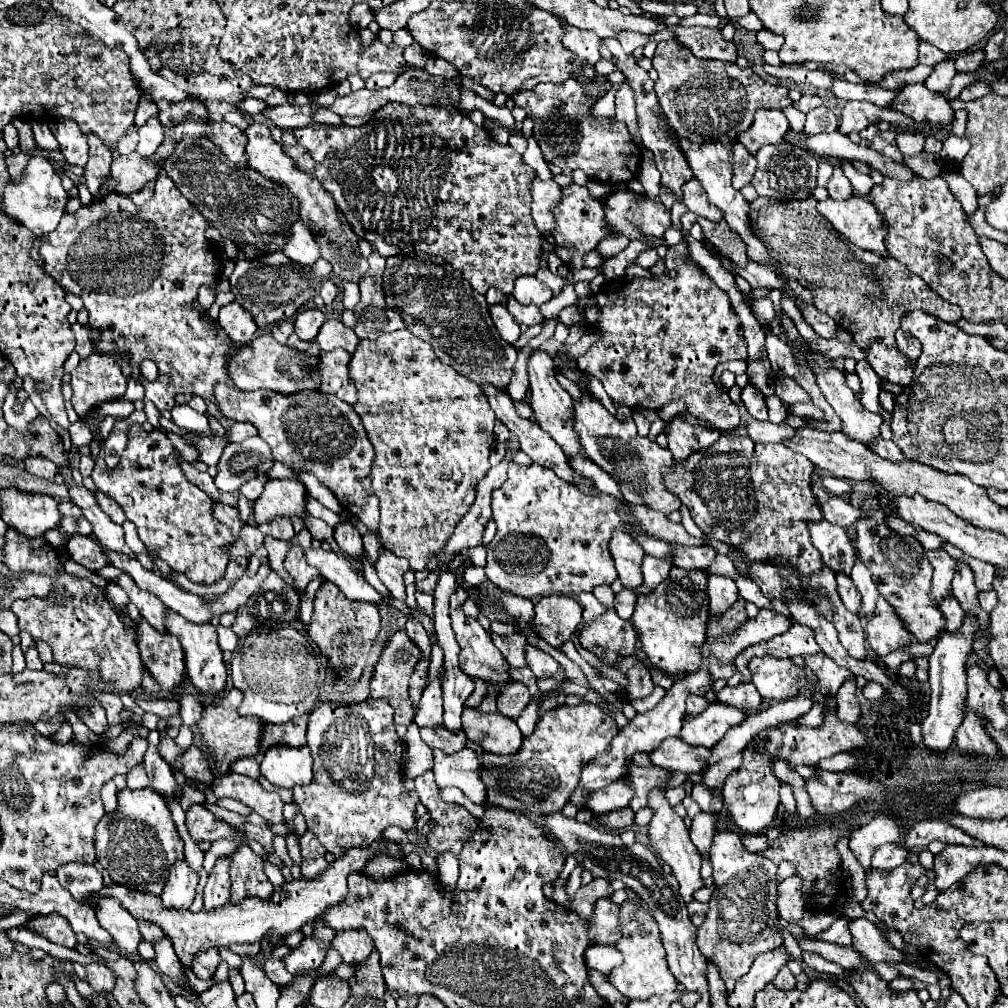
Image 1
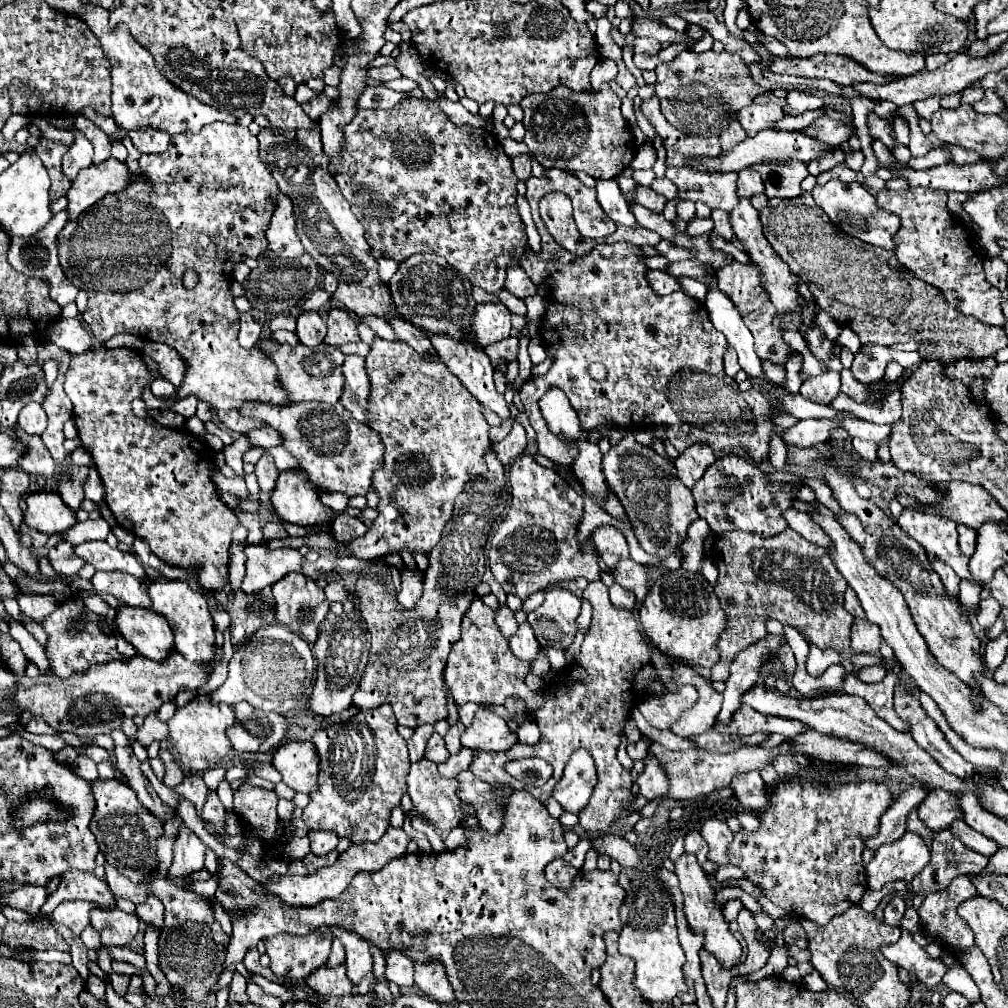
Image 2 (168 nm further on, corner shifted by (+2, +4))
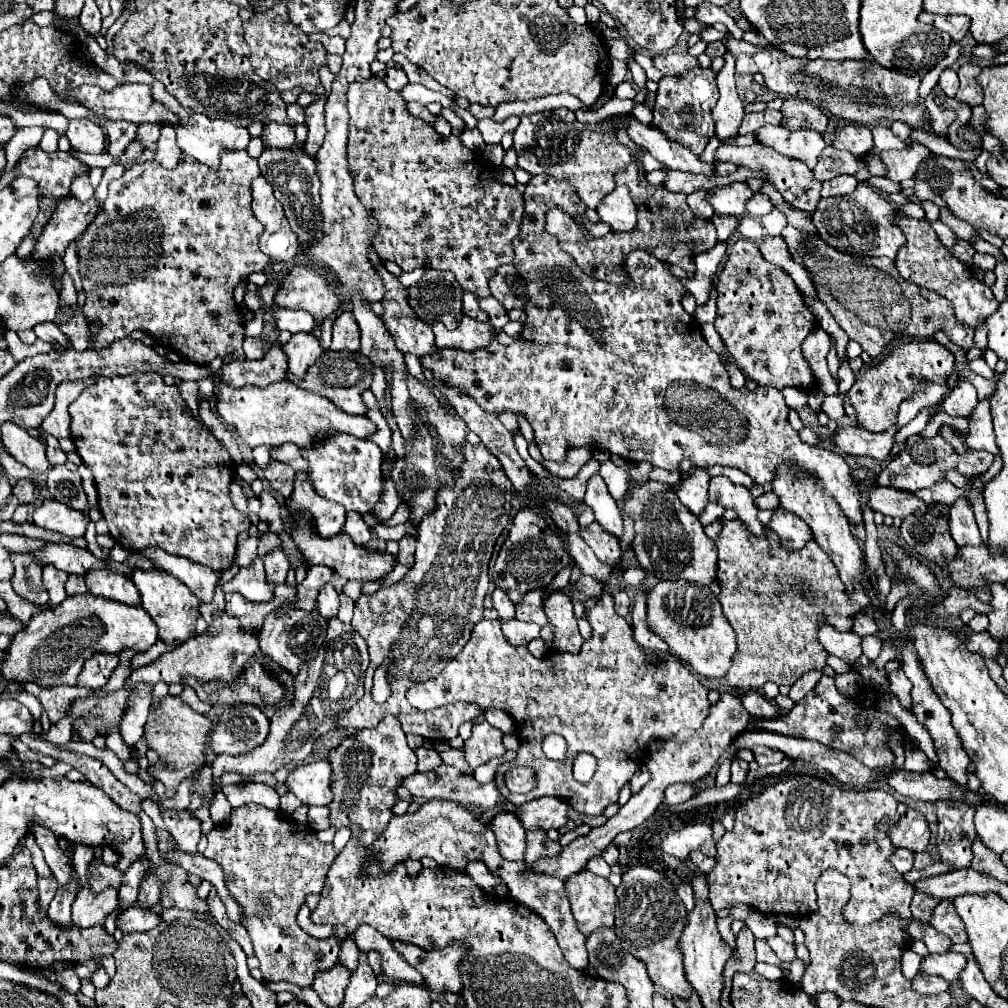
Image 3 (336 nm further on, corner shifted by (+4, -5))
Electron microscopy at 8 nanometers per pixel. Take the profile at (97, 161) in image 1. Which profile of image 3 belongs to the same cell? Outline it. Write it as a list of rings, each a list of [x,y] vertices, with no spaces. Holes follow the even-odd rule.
[[[86,118],[80,120],[70,120],[66,138],[72,144],[72,150],[78,152],[88,152],[88,154],[102,154],[106,150],[106,138],[104,130]]]

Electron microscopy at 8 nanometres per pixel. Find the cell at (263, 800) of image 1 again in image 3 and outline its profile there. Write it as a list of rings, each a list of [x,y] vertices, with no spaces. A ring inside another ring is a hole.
[[[252,802],[240,808],[232,808],[230,822],[225,828],[224,826],[214,827],[207,834],[207,841],[204,856],[222,866],[228,892],[242,910],[242,926],[248,930],[248,936],[254,946],[254,954],[260,960],[260,970],[264,980],[274,980],[274,982],[286,980],[300,988],[308,988],[312,986],[318,972],[334,968],[334,964],[338,962],[340,942],[336,938],[314,938],[296,924],[296,914],[304,898],[308,894],[320,894],[324,886],[326,874],[336,858],[334,846],[318,842],[318,838],[314,836],[314,830],[308,825],[299,824],[274,810],[268,810]]]

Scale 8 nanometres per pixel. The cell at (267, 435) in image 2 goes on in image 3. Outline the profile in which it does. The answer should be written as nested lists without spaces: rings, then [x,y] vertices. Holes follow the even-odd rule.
[[[284,444],[280,448],[274,448],[272,458],[278,460],[278,462],[284,462],[288,466],[292,466],[294,470],[306,472],[306,460],[302,458],[302,452],[300,452],[300,448],[296,444]]]

